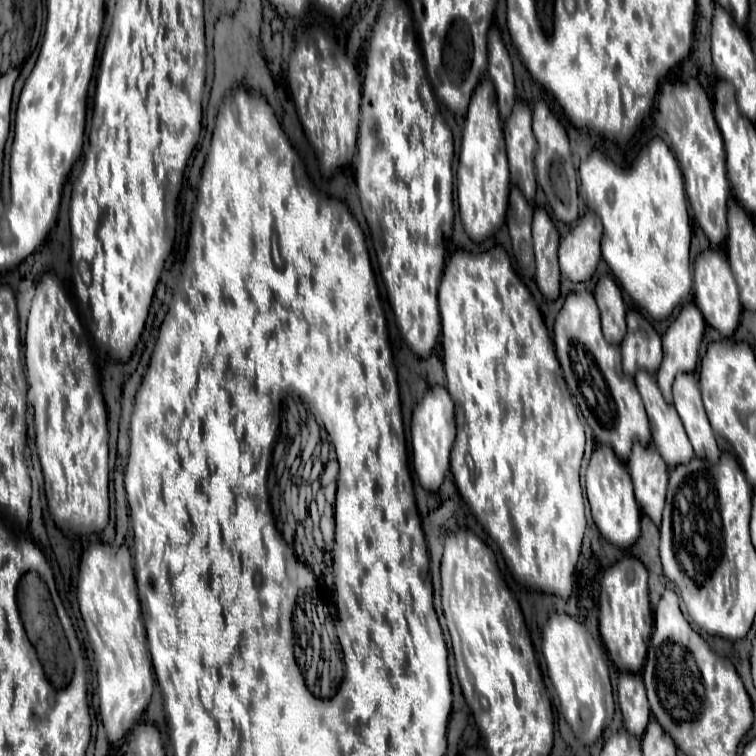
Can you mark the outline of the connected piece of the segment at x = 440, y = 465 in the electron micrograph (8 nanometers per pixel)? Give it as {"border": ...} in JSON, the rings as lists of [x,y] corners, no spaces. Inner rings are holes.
{"border":[[[441,385],[431,387],[423,401],[413,409],[411,423],[411,445],[413,445],[413,469],[425,489],[439,489],[445,475],[449,473],[449,455],[455,441],[455,401],[449,391]]]}

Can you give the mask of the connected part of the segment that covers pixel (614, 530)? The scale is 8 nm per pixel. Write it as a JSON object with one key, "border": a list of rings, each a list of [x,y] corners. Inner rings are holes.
{"border":[[[609,445],[595,447],[587,473],[585,473],[585,487],[587,487],[587,499],[589,499],[593,521],[599,527],[599,531],[603,533],[603,537],[621,549],[631,547],[639,537],[641,509],[635,501],[633,483],[631,483],[627,465],[613,453],[613,449]]]}

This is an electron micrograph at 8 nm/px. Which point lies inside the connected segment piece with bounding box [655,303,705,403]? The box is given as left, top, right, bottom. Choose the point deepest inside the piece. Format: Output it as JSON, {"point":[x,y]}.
{"point":[681,341]}

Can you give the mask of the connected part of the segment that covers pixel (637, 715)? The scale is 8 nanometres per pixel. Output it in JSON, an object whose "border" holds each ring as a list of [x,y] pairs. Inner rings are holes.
{"border":[[[621,673],[617,683],[617,697],[623,713],[623,725],[629,729],[629,733],[641,737],[651,717],[643,679],[637,673]]]}

